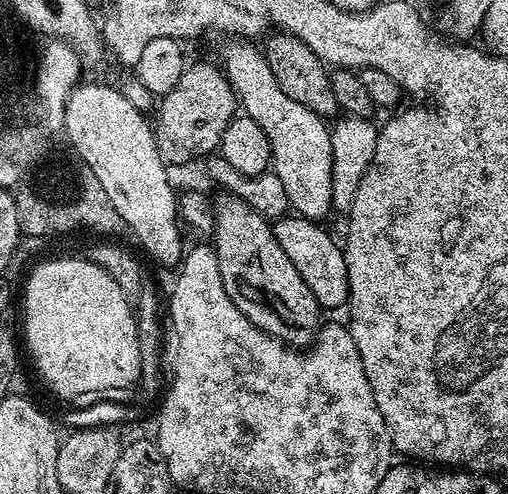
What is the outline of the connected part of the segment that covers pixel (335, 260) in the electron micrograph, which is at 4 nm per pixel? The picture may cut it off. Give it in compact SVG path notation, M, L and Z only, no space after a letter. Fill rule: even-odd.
M286 213L273 223L275 241L283 248L283 253L299 269L299 277L307 281L307 289L315 293L318 308L341 307L349 302L349 282L347 281L347 261L340 242L337 243L321 228L320 222L304 219L296 213Z

